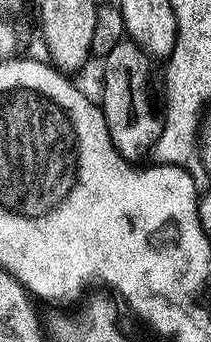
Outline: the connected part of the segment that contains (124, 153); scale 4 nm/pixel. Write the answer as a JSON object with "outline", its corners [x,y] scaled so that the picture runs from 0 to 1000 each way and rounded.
{"outline":[[[583,111],[550,132],[531,158],[512,158],[483,178],[483,292],[474,313],[521,412],[588,465],[654,474],[673,453],[706,447],[777,380],[773,354],[730,330],[711,307],[711,187],[687,152],[611,111]]]}

